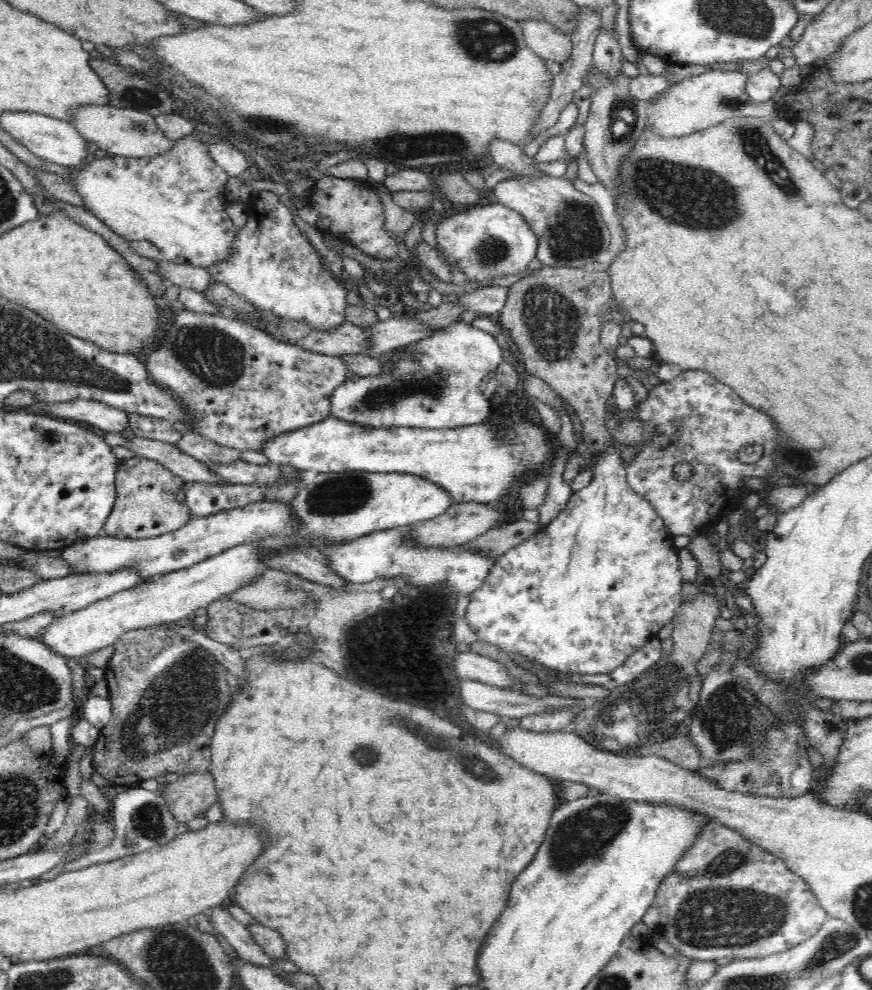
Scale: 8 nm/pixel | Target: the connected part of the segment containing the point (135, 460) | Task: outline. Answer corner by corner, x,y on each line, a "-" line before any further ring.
136,455
118,461
116,500
104,523
104,532
107,536
142,540
178,530
192,517
186,501
176,500
176,494
184,484
180,476
175,476
158,461

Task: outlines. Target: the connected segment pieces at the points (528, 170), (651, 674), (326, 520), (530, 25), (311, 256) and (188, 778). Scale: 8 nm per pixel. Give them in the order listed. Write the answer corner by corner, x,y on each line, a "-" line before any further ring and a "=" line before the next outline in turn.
494,139
490,141
490,155
494,157
494,162
504,166
512,172
519,172
521,175
533,176
541,174
536,166
532,167
532,159
523,151
522,146
504,140
=
703,588
696,596
692,596
688,600
683,598
683,602
676,609
672,622
670,638
675,642
673,651
666,656
661,655
661,659
653,664
646,673
642,673
628,684
615,688
606,698
595,701
591,706
586,705
586,708
580,710
578,720
574,720
574,724
569,729
580,735
582,739
586,740
586,743
611,753
630,757
656,755
690,771
696,771
702,767
700,751
698,751
698,747
694,747
694,744
690,743
689,727
703,686
703,677
696,673
696,662
706,654
711,641
710,632
715,625
715,620
720,617
717,604
714,596
703,593
=
343,471
310,474
290,507
305,528
306,539
338,543
384,528
420,524
446,512
452,502
451,496
440,485
415,475
=
540,19
517,21
526,44
534,53
546,60
563,63
570,58
572,41
570,35
562,33
553,24
=
269,189
253,190
244,203
246,223
236,230
233,251
226,259
210,264
210,277
246,297
259,310
272,311
283,319
305,320
311,328
335,328
346,323
346,289
321,261
321,254
300,230
290,203
=
206,772
181,775
175,782
167,784
162,793
175,820
180,824
203,817
217,802
214,777

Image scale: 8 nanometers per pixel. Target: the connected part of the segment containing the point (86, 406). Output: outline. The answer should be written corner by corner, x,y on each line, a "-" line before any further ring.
82,398
71,399
70,401
59,401
56,403
38,401
34,403
34,406
31,405
28,407
10,407
10,405
6,405
3,410
10,413
36,413
38,416
58,416
58,419
82,421
84,424
90,424
92,427
108,432
122,432
122,430
128,426
126,412
117,410
100,401

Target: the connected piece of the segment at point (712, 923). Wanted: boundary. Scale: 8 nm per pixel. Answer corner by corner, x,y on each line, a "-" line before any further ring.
712,822
702,826
693,846
683,853
674,864
674,872
659,885
654,905
661,913
656,930
693,961
760,960
786,952
814,936
828,918
809,885
786,866
785,860
765,852
735,830

